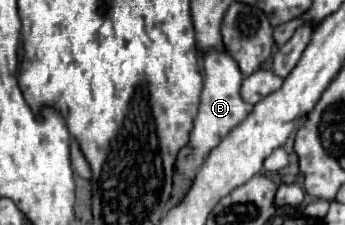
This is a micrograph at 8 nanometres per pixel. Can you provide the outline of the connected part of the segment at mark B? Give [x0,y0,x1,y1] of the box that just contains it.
[172,51,252,205]

